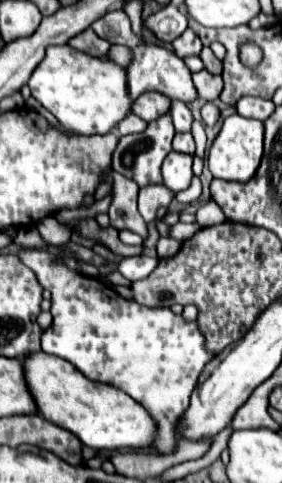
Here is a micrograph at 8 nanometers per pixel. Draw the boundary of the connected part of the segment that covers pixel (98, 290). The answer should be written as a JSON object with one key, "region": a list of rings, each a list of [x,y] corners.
{"region":[[[26,248],[18,252],[20,262],[26,264],[38,278],[40,286],[52,292],[52,326],[42,334],[42,350],[46,354],[54,354],[72,362],[86,378],[96,382],[112,384],[126,394],[130,394],[140,406],[148,410],[152,418],[156,418],[156,450],[168,448],[174,450],[178,442],[176,422],[188,408],[188,400],[196,380],[204,368],[204,364],[212,358],[210,352],[204,350],[204,336],[198,330],[196,322],[186,322],[182,316],[176,316],[170,308],[148,308],[140,306],[133,300],[126,300],[113,287],[102,283],[99,279],[78,274],[64,266],[60,256],[54,256],[44,250]]]}

